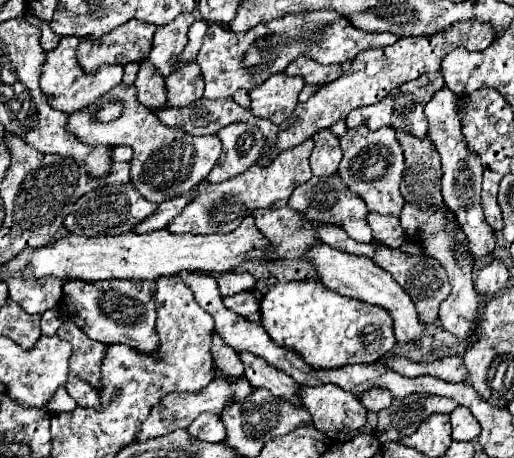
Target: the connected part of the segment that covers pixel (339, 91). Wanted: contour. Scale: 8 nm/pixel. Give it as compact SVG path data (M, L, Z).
M471 20L471 22L453 24L447 32L443 32L439 36L429 36L429 38L403 36L393 46L373 48L373 50L369 48L367 52L359 52L359 56L353 60L351 68L341 78L337 78L333 84L329 82L323 88L319 88L307 102L297 104L295 112L283 124L279 124L275 144L265 140L263 148L261 148L261 154L257 158L257 164L263 162L265 158L269 158L271 152L283 152L283 150L295 148L301 142L305 142L307 138L311 138L317 130L329 128L337 120L345 120L351 110L355 110L359 106L379 102L395 86L399 86L407 80L415 80L421 74L439 72L443 56L447 52L451 52L453 48L463 46L467 50L485 50L493 42L493 38L495 38L495 32L489 24L479 24L479 20Z

